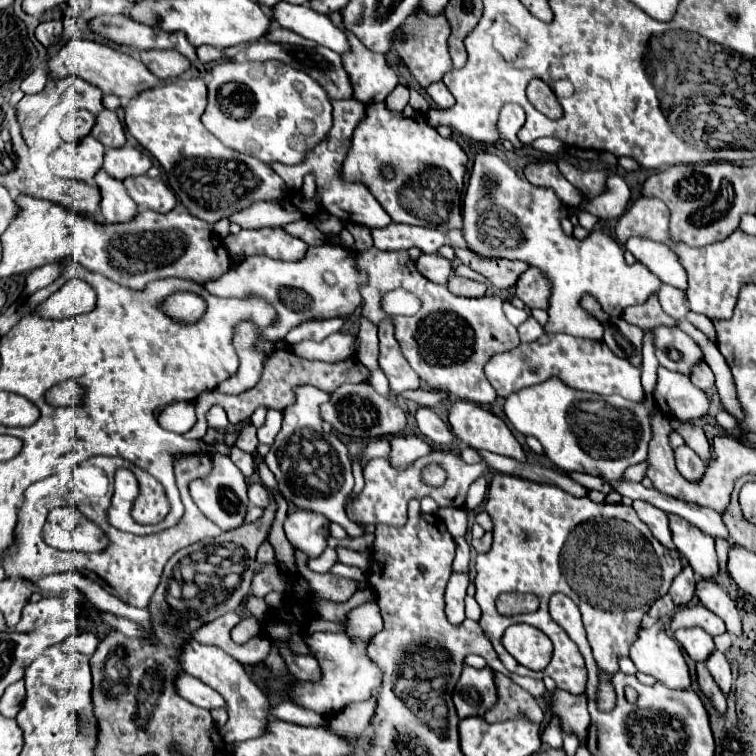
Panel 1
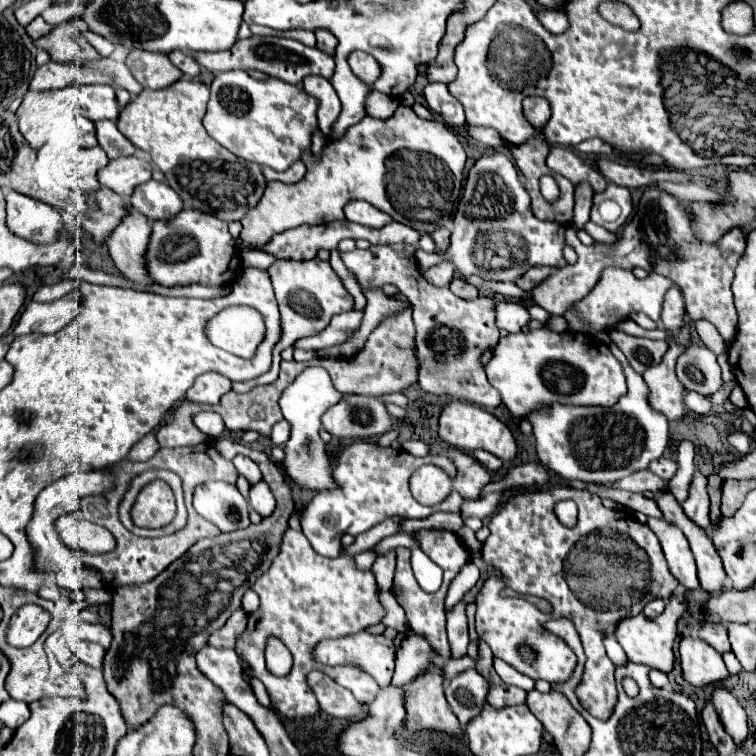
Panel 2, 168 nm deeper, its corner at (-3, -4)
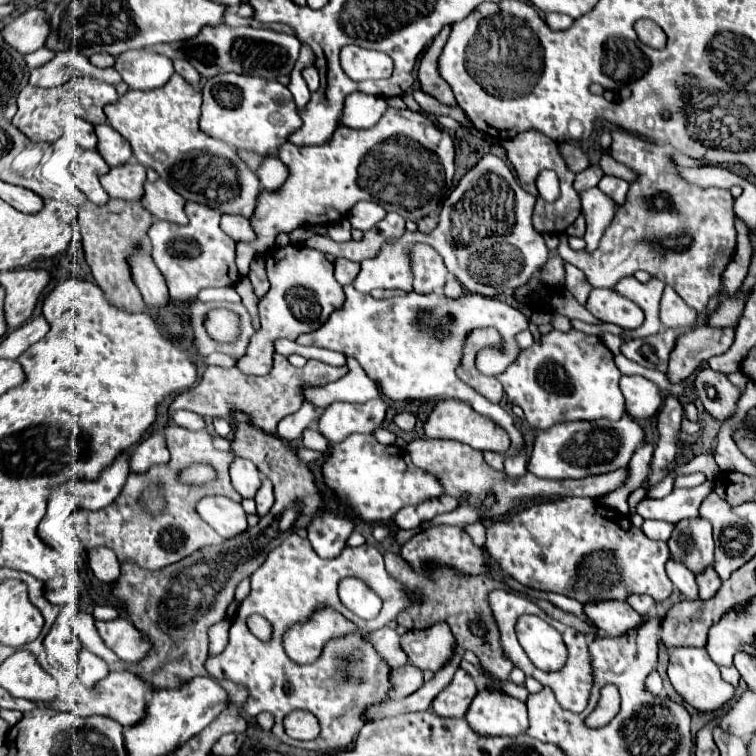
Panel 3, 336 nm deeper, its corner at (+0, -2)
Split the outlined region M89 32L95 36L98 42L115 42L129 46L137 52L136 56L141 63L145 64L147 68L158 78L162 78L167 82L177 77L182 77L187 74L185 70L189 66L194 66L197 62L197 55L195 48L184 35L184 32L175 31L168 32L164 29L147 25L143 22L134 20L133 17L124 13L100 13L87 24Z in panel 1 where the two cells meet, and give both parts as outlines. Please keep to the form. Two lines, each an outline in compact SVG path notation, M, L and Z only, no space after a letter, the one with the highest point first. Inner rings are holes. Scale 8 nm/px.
M127 12L118 14L100 13L92 20L89 20L87 28L89 28L89 32L95 36L98 42L105 42L105 44L108 44L108 42L115 42L115 44L121 45L124 44L125 46L133 48L135 52L153 49L174 49L180 54L183 54L183 56L186 56L186 58L193 63L197 62L197 55L195 53L196 47L189 42L184 32L168 32L164 29L147 25L143 22L134 20L133 17L128 16Z
M153 49L137 52L138 60L158 78L167 82L187 74L185 70L194 63L174 49Z

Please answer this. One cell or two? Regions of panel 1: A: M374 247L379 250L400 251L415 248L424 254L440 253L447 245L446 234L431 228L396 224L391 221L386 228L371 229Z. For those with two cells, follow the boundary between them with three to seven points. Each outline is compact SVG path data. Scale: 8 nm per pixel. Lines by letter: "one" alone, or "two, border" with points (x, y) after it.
A: one

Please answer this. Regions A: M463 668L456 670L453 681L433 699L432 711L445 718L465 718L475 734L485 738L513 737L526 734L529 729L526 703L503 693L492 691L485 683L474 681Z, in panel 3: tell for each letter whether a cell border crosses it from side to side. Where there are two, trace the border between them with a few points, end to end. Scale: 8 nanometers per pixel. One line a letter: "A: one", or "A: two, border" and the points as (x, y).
A: two, border (478, 684), (476, 693), (466, 709), (464, 717)

